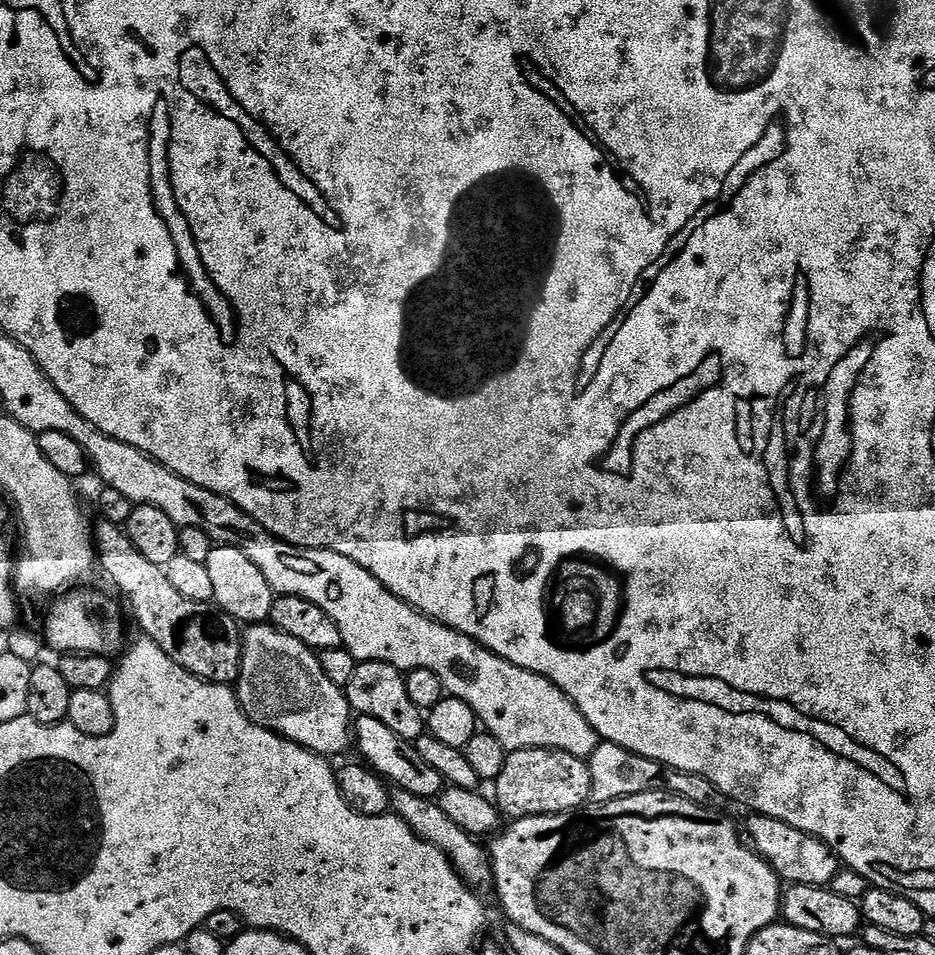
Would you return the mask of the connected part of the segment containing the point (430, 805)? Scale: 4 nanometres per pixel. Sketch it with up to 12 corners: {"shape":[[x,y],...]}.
{"shape":[[391,793],[390,808],[448,855],[465,884],[491,885],[485,845],[439,803]]}

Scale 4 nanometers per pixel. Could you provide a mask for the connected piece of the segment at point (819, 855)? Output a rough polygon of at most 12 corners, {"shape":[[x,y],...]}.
{"shape":[[749,817],[747,839],[789,885],[823,888],[842,870],[818,837]]}

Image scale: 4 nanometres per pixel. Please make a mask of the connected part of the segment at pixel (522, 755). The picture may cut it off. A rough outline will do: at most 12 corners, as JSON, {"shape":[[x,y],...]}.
{"shape":[[554,748],[509,751],[494,782],[505,817],[583,809],[587,759]]}

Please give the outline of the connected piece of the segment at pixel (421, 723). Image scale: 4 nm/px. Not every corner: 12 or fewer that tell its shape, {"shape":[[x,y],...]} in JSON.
{"shape":[[361,660],[346,689],[357,717],[378,718],[398,738],[426,732],[405,673]]}

